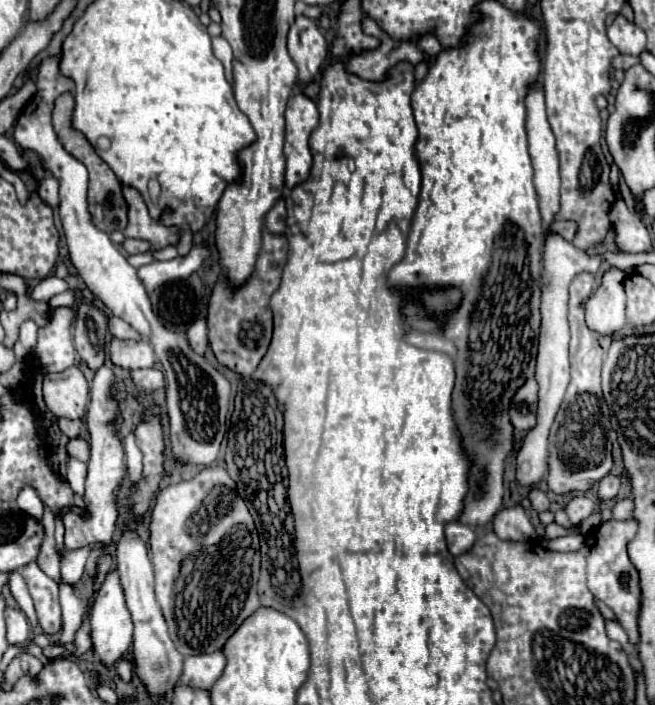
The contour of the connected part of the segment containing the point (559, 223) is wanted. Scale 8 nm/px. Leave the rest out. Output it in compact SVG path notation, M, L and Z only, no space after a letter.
M556 220L552 228L554 228L558 234L562 234L568 242L572 242L574 236L576 236L576 232L578 232L578 224L572 222L572 220Z

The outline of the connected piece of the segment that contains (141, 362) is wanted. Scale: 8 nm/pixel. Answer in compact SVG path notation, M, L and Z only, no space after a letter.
M112 338L106 346L108 358L114 366L120 366L124 370L134 368L152 368L156 364L156 356L152 352L152 346L146 340L118 340Z

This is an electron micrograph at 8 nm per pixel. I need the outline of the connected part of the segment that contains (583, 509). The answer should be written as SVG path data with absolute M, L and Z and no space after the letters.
M588 496L572 498L572 500L566 504L568 520L570 520L572 524L580 524L584 518L588 518L588 516L592 514L592 508L594 508L592 498L588 498Z

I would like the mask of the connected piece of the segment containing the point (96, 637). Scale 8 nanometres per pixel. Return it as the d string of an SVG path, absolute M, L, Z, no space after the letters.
M110 570L110 574L106 576L98 598L90 610L90 626L92 626L92 640L94 640L94 652L100 656L100 660L106 666L116 664L126 650L130 648L132 642L132 630L134 630L134 622L132 622L132 614L126 606L126 596L124 596L124 588L120 584L120 574L118 570Z

